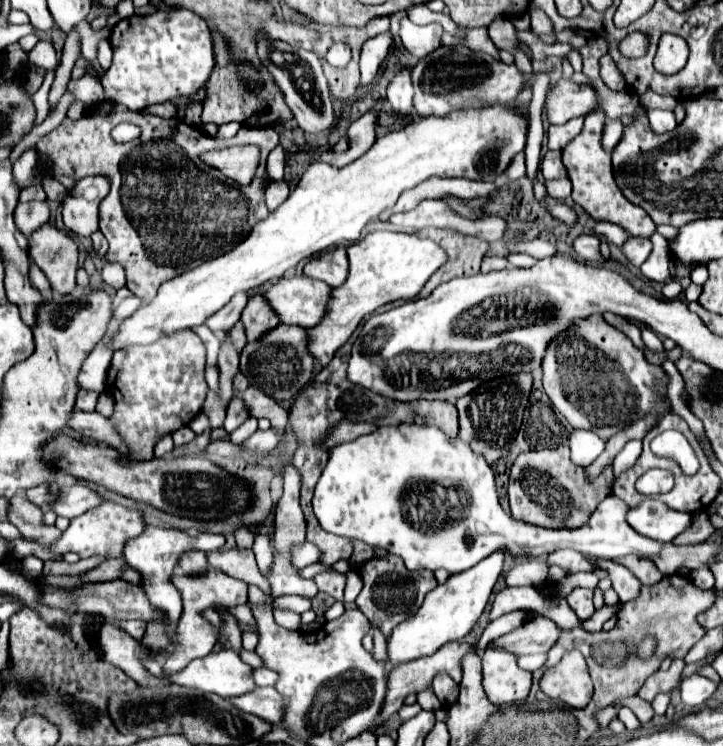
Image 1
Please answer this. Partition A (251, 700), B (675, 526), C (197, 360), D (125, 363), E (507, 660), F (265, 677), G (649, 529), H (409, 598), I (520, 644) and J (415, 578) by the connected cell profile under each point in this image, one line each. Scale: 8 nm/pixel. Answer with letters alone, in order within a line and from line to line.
A
B G
C D
E
F
H J
I

